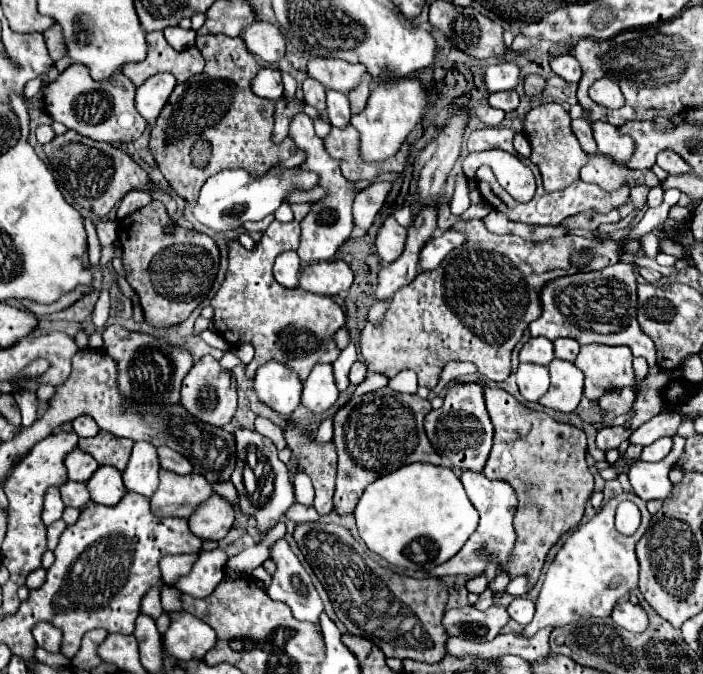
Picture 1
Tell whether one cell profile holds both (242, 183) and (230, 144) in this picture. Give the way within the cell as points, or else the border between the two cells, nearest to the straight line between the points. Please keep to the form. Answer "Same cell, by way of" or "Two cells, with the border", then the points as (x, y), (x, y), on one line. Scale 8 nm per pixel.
Two cells, with the border (195, 204), (199, 198), (201, 188), (207, 179), (220, 171), (246, 169), (252, 176), (261, 176), (269, 171)

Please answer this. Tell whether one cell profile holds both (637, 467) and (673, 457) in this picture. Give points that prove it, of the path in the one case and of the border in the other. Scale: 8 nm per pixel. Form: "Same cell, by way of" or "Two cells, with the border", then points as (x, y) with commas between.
Same cell, by way of (654, 468)

